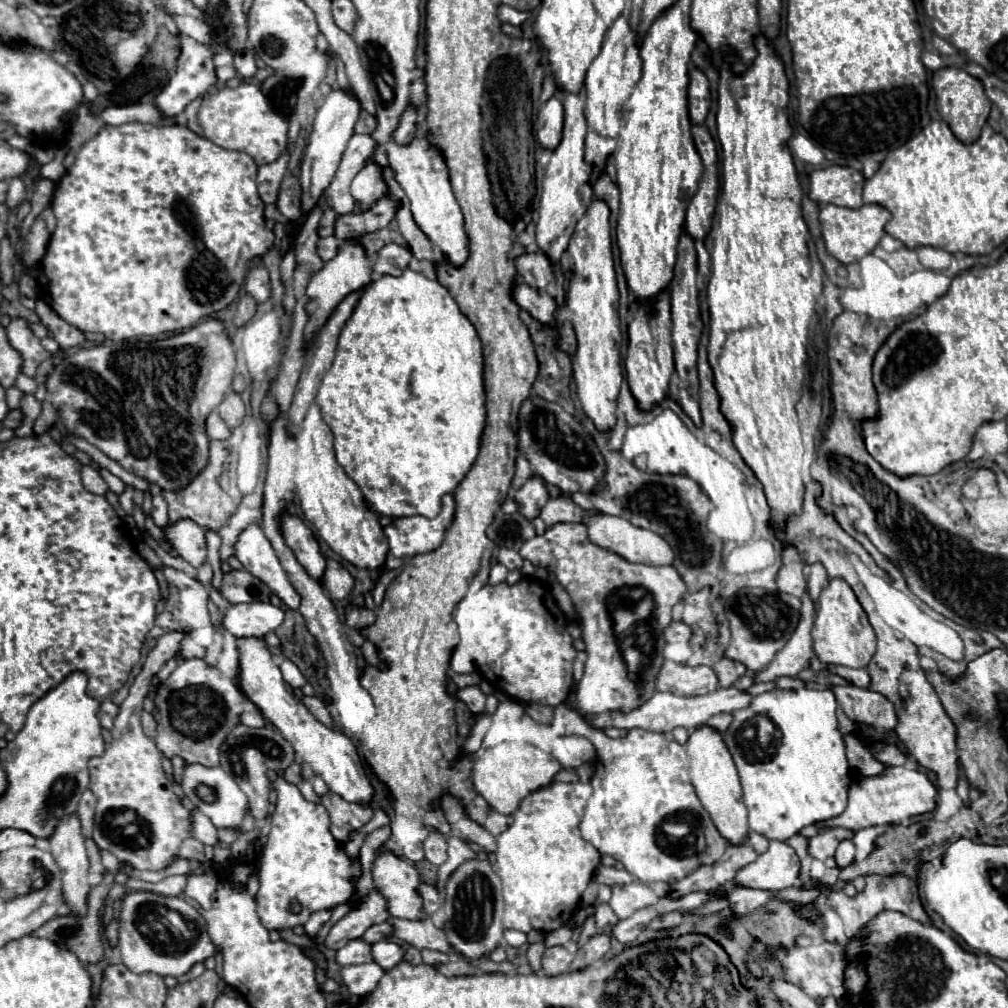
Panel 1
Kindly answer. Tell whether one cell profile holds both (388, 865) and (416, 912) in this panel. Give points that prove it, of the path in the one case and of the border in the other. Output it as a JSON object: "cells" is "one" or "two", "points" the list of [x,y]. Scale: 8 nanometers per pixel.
{"cells":"one","points":[[405,890]]}

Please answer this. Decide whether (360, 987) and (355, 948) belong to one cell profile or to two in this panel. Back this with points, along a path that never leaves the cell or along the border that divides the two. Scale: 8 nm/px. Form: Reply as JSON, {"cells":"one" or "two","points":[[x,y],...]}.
{"cells":"two","points":[[341,968],[349,967],[352,965],[371,963],[373,960]]}

